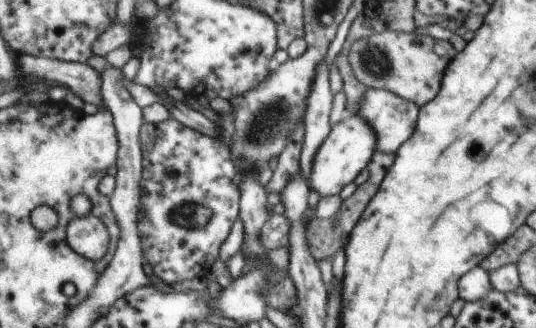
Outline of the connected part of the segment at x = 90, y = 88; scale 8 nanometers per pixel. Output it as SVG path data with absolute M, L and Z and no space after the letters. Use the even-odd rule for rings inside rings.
M30 54L18 55L16 59L23 78L37 77L52 85L65 86L83 97L92 110L105 107L100 97L101 75L94 67Z

